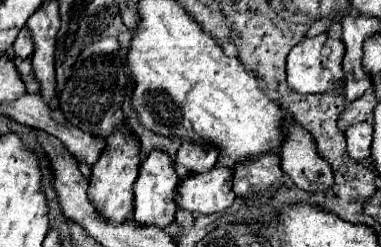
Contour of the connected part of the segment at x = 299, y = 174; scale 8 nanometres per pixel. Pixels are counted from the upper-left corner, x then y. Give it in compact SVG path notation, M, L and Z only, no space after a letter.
M288 114L288 140L280 152L282 170L290 176L294 186L306 192L326 192L332 188L334 172L330 164L318 154L312 136L294 122Z

